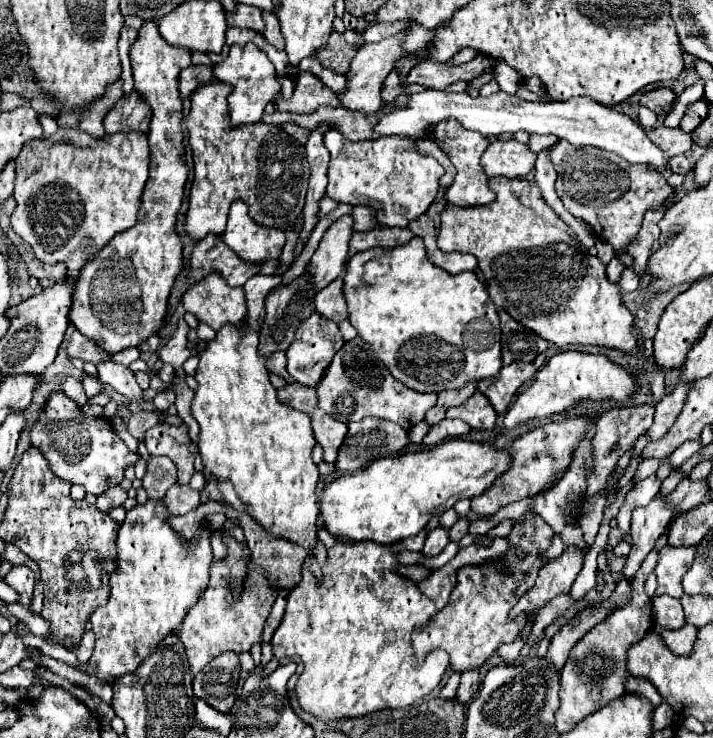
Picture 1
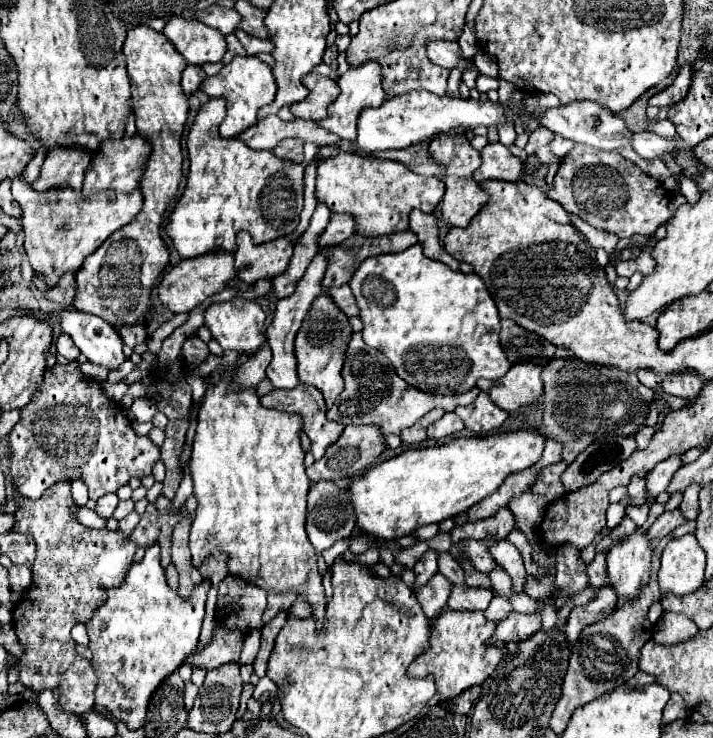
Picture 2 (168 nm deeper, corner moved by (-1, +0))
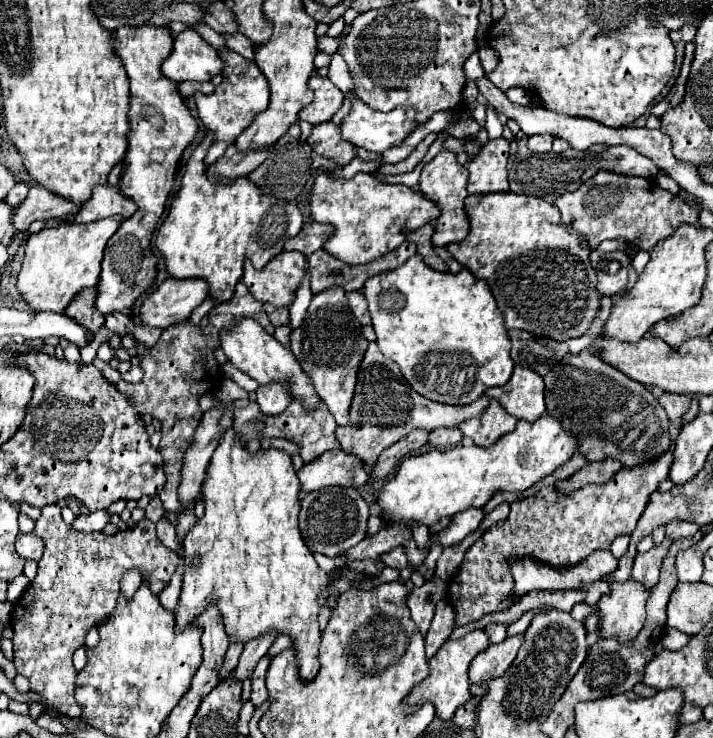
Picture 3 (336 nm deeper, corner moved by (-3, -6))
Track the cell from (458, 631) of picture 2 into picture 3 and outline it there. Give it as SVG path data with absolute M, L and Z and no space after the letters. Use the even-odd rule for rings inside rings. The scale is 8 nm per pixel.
M473 630L473 632L467 632L463 638L459 638L459 640L447 640L439 650L437 650L437 654L429 660L429 676L423 680L423 682L419 682L413 690L411 690L411 694L407 696L407 704L409 704L409 710L407 712L411 712L411 708L413 706L417 706L419 702L433 702L433 706L435 706L435 712L437 712L437 716L441 718L441 720L451 720L451 716L453 716L453 712L459 708L459 706L463 706L469 698L471 698L471 690L469 690L469 678L467 678L467 668L469 668L469 664L471 664L471 660L479 654L479 652L483 652L485 648L489 646L489 636L487 636L487 632L485 630Z

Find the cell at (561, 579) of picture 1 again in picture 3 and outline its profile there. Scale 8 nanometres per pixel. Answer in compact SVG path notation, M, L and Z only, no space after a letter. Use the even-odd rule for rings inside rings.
M523 634L507 636L499 644L489 644L489 648L483 650L471 662L471 668L469 668L471 684L485 682L485 680L491 680L495 676L501 676L511 666L511 662L515 660L521 644L523 644Z

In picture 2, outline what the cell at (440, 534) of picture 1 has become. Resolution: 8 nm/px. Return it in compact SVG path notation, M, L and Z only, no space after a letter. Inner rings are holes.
M427 550L421 556L421 560L415 564L413 572L417 576L415 578L415 584L413 584L413 592L417 592L421 586L425 586L429 582L429 578L433 574L437 574L437 554L435 554L435 550Z

